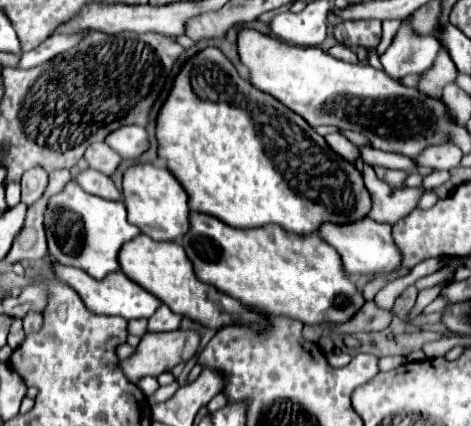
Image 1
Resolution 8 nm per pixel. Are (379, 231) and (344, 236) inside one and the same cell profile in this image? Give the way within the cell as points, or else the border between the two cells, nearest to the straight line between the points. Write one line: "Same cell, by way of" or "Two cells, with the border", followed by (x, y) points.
Same cell, by way of (360, 236)

